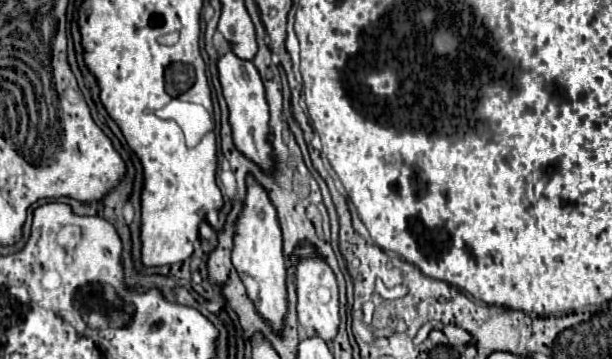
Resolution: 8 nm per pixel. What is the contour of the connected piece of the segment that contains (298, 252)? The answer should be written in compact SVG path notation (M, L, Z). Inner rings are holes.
M302 240L294 248L296 258L296 272L294 272L294 286L298 294L298 334L302 338L310 334L318 334L326 342L330 342L336 336L340 316L338 316L338 286L332 268L326 264L326 260L318 254L318 248L310 240Z

